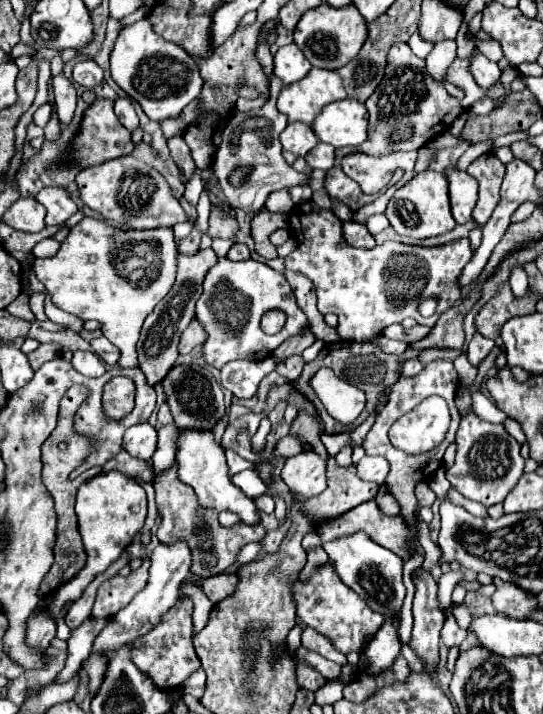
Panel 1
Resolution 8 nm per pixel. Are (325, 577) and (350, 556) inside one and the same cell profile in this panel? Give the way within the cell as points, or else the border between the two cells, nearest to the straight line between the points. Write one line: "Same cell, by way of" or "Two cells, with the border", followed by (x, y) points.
Two cells, with the border (331, 563), (334, 565), (338, 577), (355, 594), (358, 594), (359, 598), (365, 600), (371, 610), (384, 615), (384, 621)

